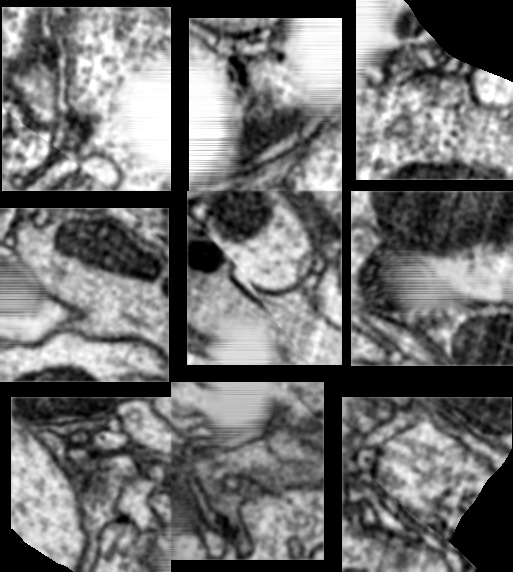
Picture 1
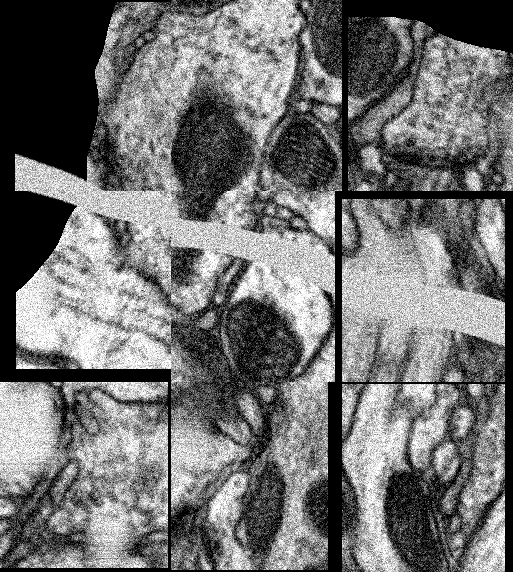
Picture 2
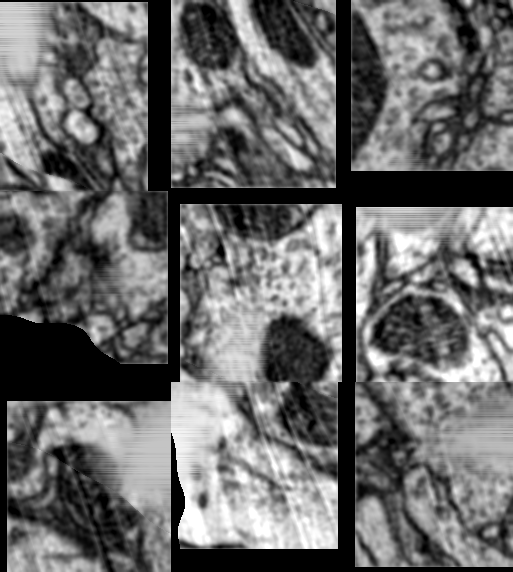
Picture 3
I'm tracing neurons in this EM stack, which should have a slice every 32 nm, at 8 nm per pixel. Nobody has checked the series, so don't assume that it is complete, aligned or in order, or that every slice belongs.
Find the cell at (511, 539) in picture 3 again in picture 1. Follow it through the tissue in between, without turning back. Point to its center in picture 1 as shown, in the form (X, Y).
(187, 549)

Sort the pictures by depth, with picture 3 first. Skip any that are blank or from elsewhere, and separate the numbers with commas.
3, 2, 1

